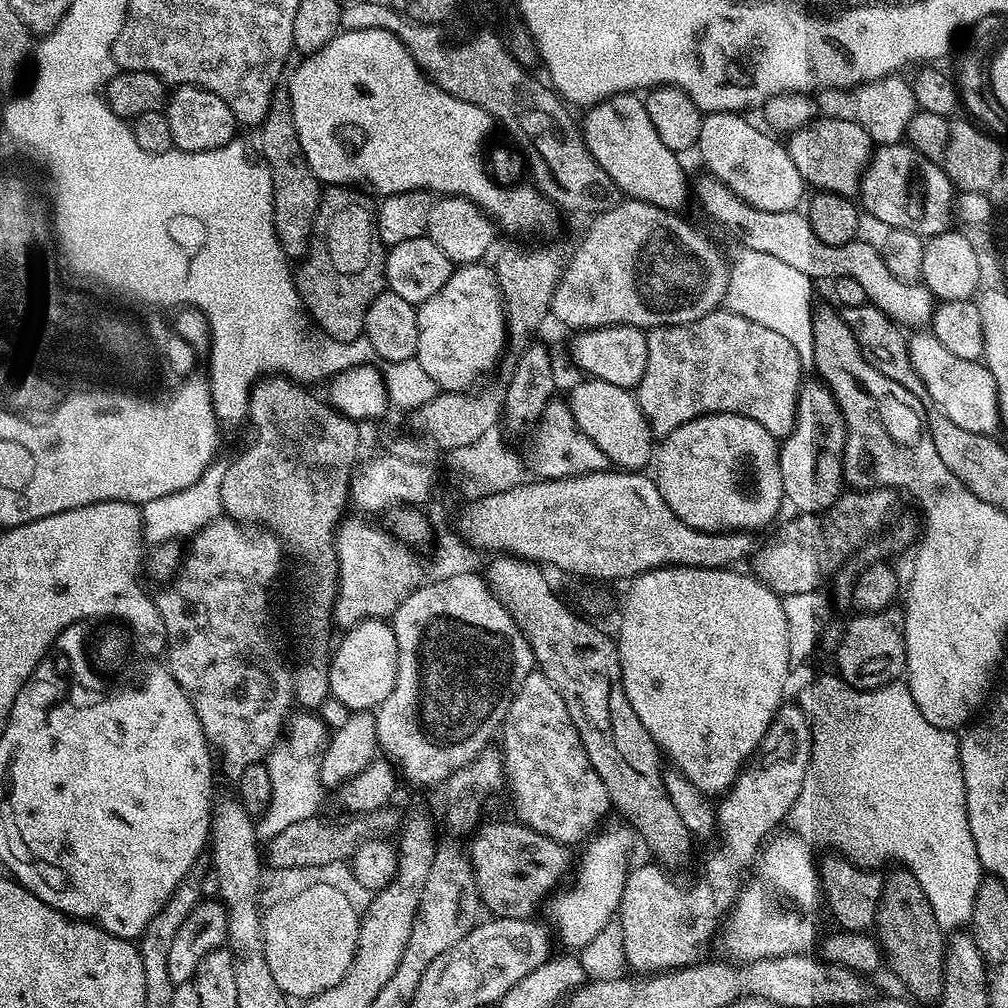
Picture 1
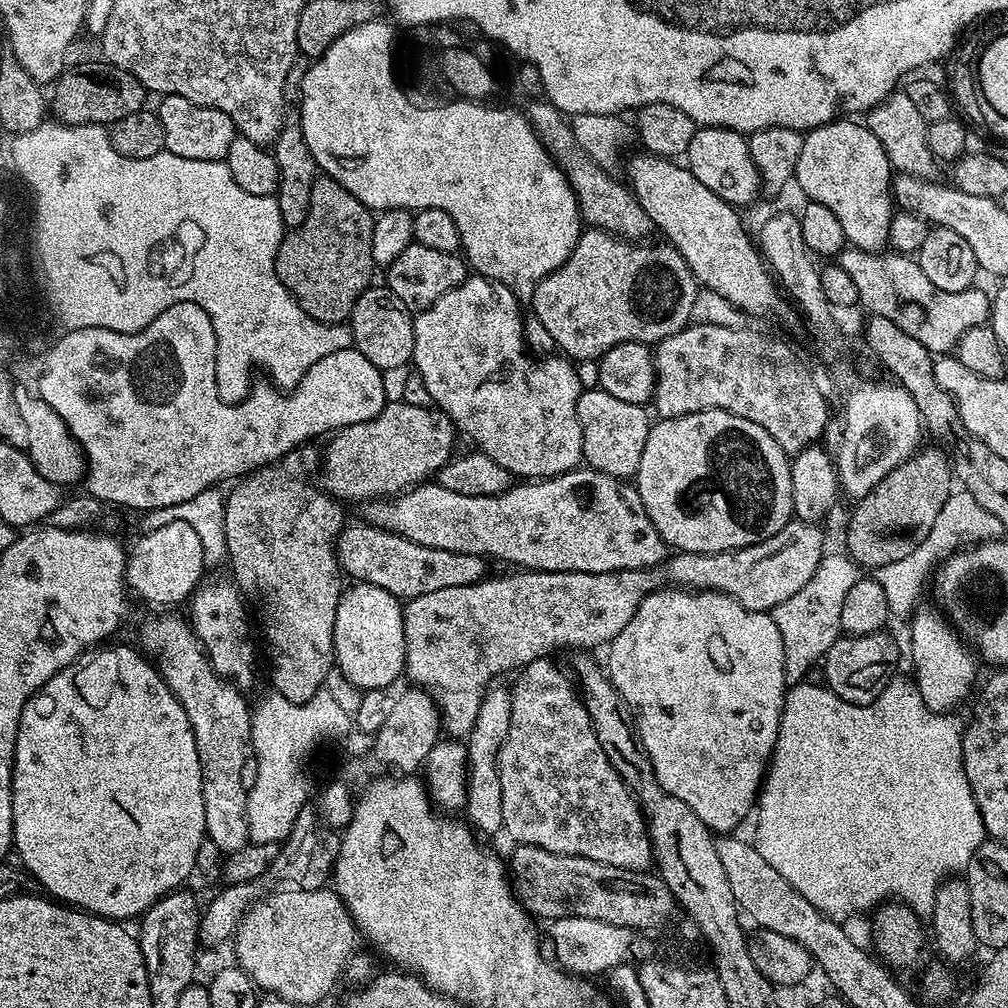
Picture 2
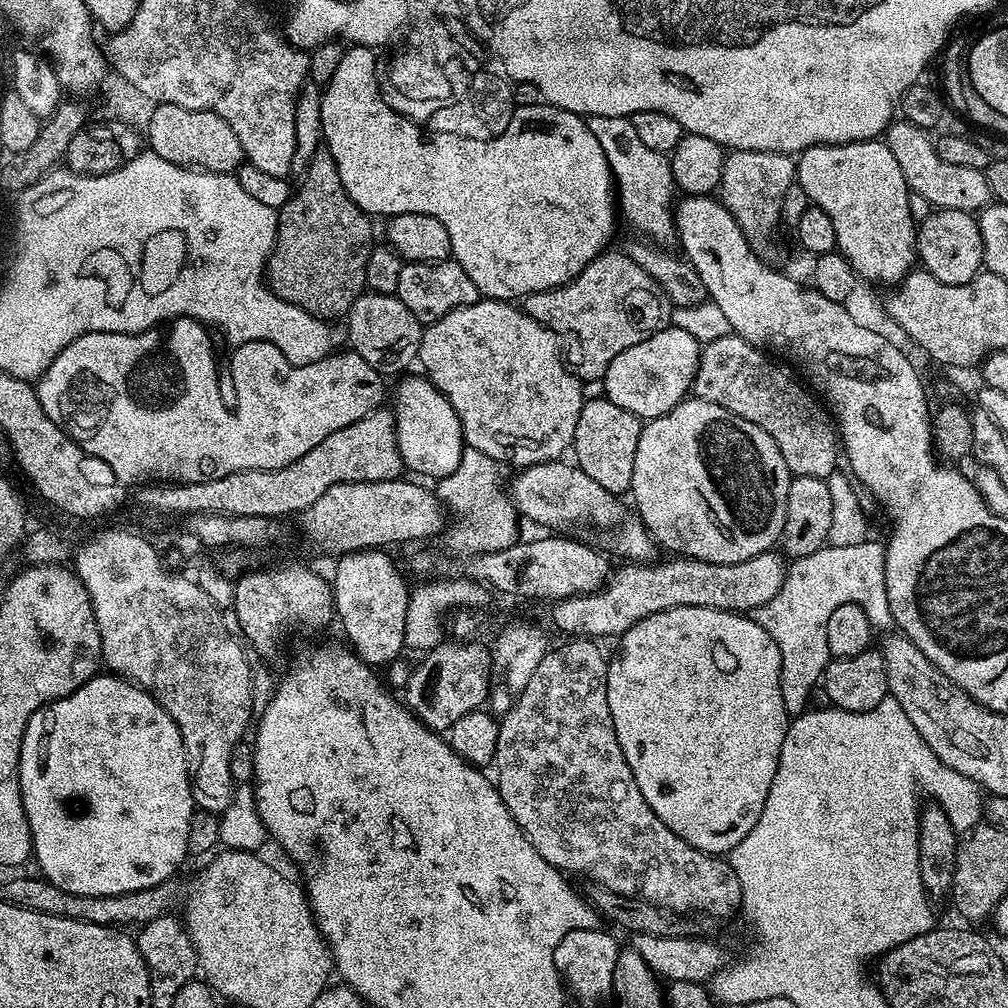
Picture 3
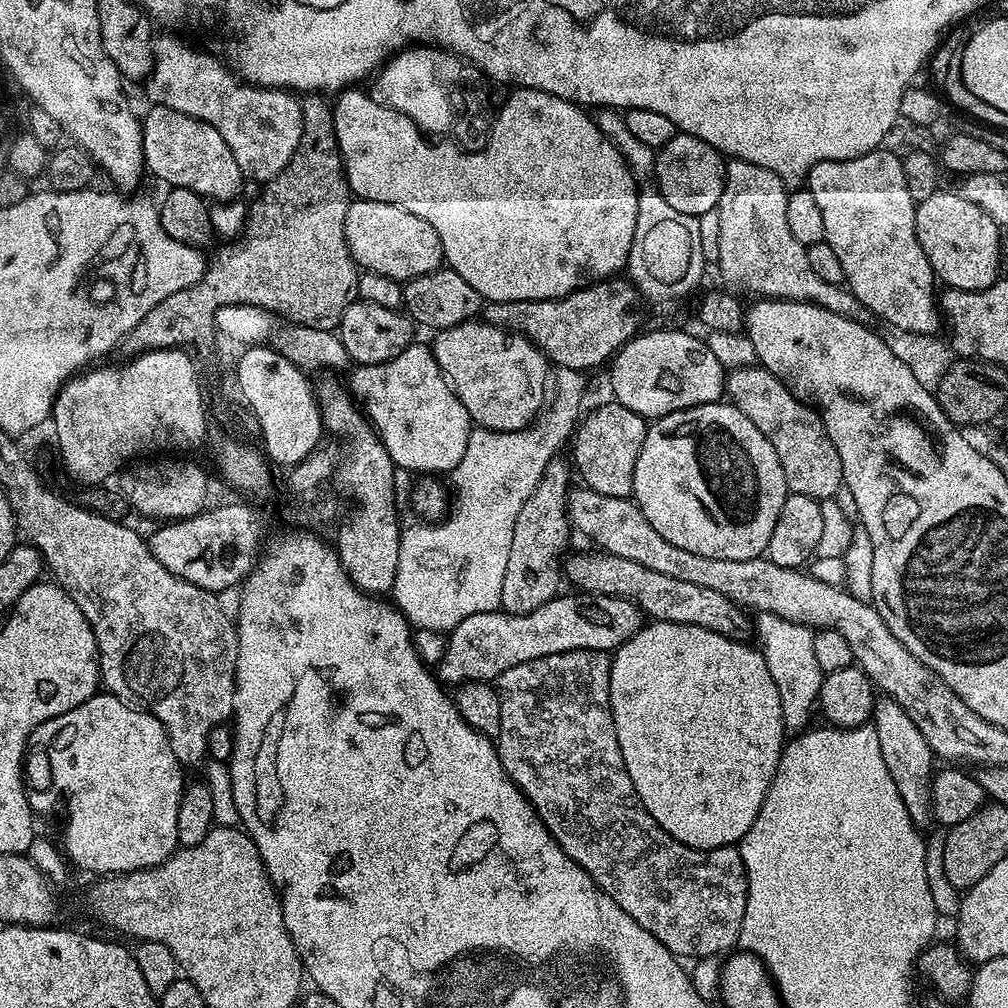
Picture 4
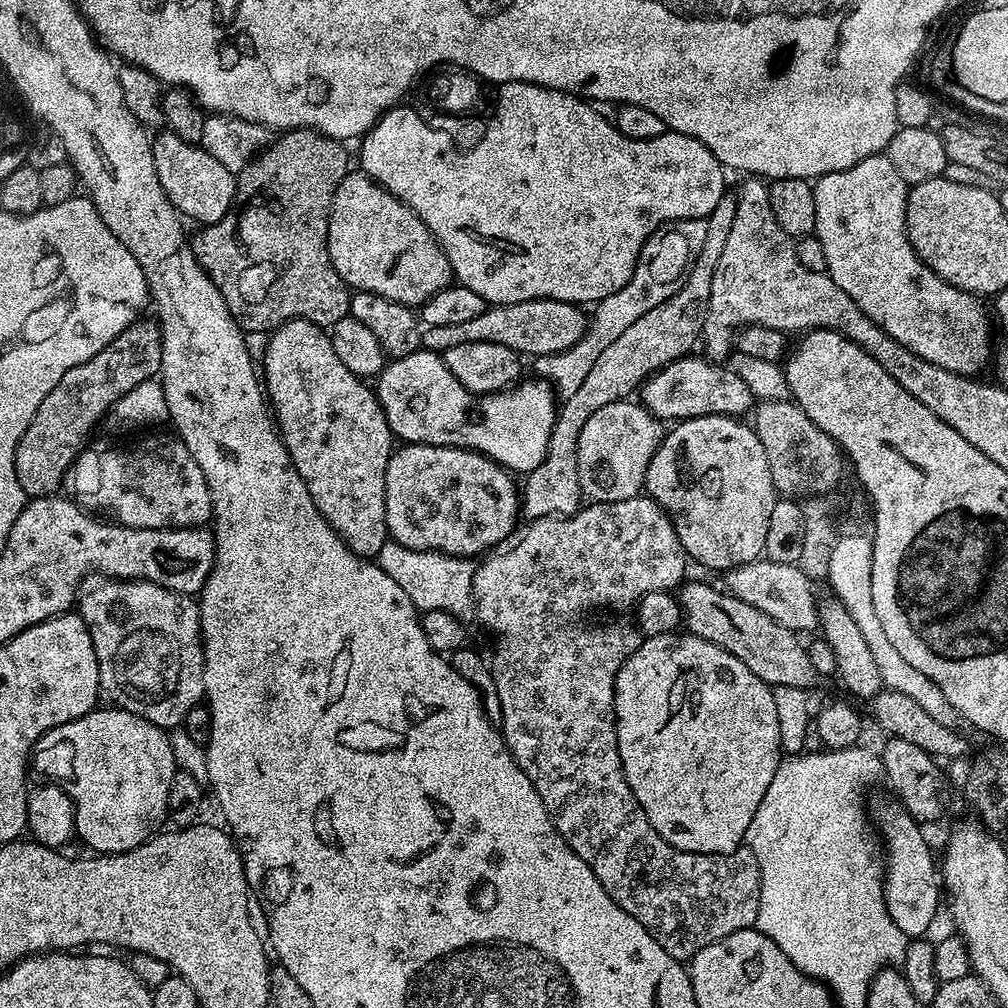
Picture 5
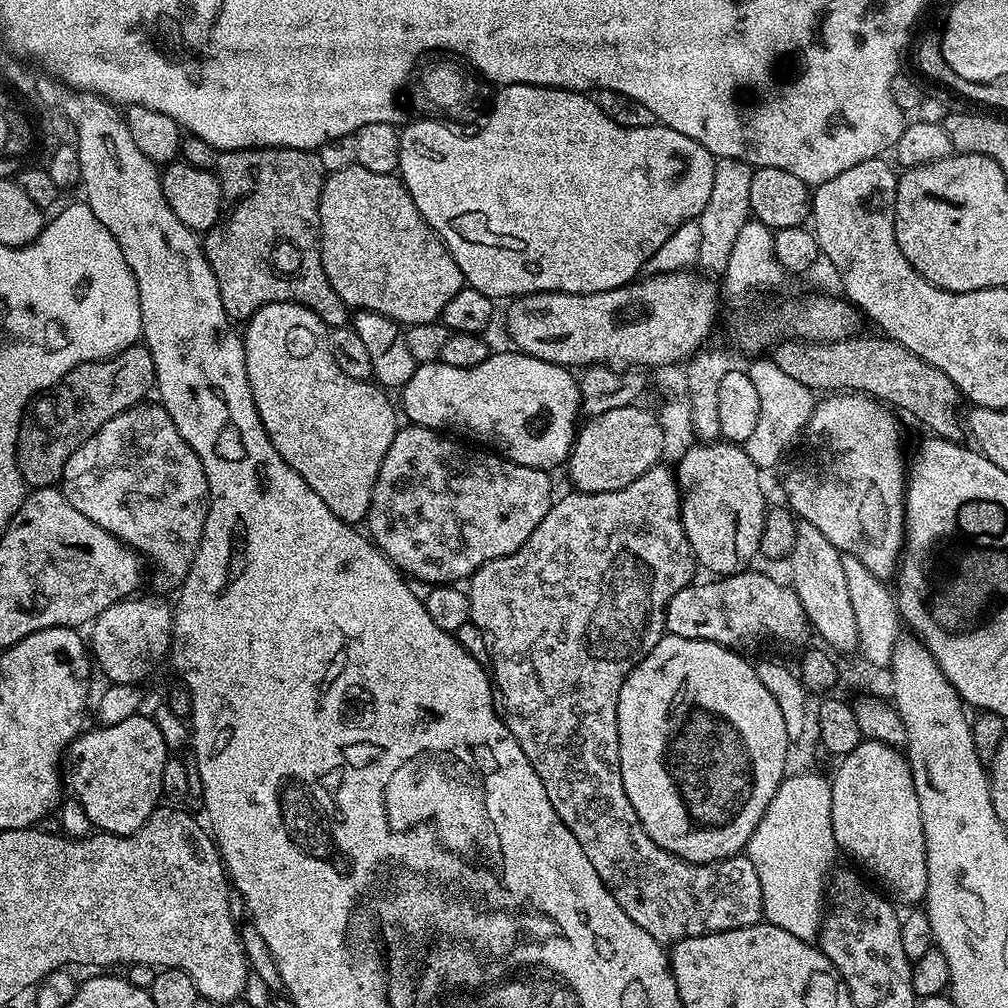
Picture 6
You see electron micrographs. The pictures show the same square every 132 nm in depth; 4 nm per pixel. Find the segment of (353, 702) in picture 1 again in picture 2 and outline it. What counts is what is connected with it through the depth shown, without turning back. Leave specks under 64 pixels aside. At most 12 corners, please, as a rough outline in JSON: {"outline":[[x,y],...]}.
{"outline":[[345,587],[335,667],[359,690],[405,675],[401,601]]}

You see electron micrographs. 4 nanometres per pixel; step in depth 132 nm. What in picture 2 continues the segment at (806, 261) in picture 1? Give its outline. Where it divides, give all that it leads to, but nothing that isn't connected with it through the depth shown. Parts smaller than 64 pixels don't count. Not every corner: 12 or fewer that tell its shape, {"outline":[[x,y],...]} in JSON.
{"outline":[[845,247],[859,305],[933,354],[988,324],[989,293],[938,290],[919,259]]}

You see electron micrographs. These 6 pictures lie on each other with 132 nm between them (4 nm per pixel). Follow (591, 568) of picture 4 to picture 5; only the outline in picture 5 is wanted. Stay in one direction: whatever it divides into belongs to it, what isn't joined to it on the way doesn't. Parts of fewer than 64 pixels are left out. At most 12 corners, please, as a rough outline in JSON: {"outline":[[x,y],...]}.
{"outline":[[719,587],[679,589],[683,627],[772,688],[822,677],[805,641]]}

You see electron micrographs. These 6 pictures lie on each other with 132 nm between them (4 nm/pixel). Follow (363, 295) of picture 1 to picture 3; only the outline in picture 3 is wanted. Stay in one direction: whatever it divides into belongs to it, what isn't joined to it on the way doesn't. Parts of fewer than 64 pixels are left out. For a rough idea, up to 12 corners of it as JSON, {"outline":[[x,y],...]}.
{"outline":[[317,151],[266,283],[319,320],[365,291],[373,221]]}

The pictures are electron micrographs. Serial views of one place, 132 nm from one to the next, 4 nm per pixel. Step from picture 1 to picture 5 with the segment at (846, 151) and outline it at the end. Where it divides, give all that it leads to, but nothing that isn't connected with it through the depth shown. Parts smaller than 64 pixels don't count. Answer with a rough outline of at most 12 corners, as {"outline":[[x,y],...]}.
{"outline":[[886,154],[815,181],[826,275],[959,376],[993,359],[985,301],[938,278]]}

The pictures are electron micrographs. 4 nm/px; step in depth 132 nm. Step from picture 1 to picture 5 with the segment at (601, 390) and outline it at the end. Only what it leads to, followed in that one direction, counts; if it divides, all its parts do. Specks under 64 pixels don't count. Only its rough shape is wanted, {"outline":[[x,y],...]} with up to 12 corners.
{"outline":[[643,403],[594,410],[578,434],[589,501],[645,491],[666,428]]}

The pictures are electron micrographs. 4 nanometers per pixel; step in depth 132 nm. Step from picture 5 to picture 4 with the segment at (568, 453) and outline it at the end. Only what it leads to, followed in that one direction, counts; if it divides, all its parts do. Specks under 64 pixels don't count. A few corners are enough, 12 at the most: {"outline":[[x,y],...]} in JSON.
{"outline":[[567,459],[514,522],[500,608],[530,614],[562,584]]}

